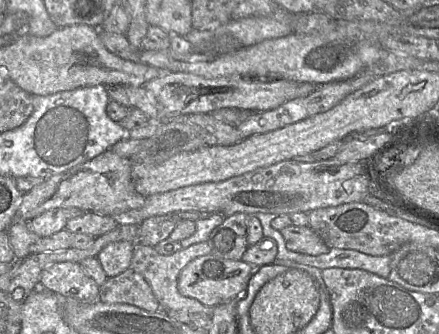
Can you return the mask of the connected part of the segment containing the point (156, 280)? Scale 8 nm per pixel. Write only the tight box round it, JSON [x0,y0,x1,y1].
[131,242,214,316]

